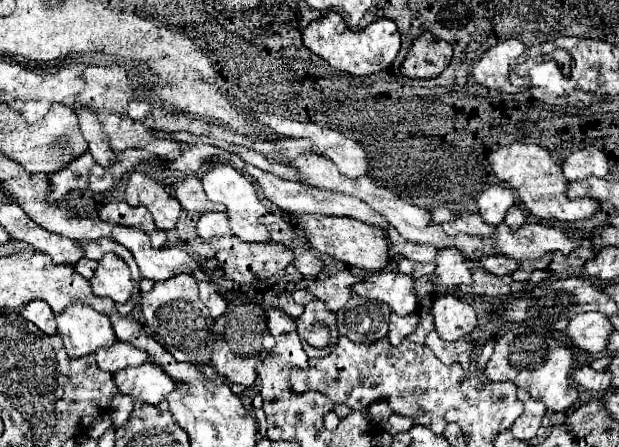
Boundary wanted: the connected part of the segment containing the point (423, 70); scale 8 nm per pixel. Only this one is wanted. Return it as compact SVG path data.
M424 33L414 41L412 49L408 51L402 63L402 73L418 79L438 77L450 65L450 61L452 45L448 41L436 39L432 33Z

